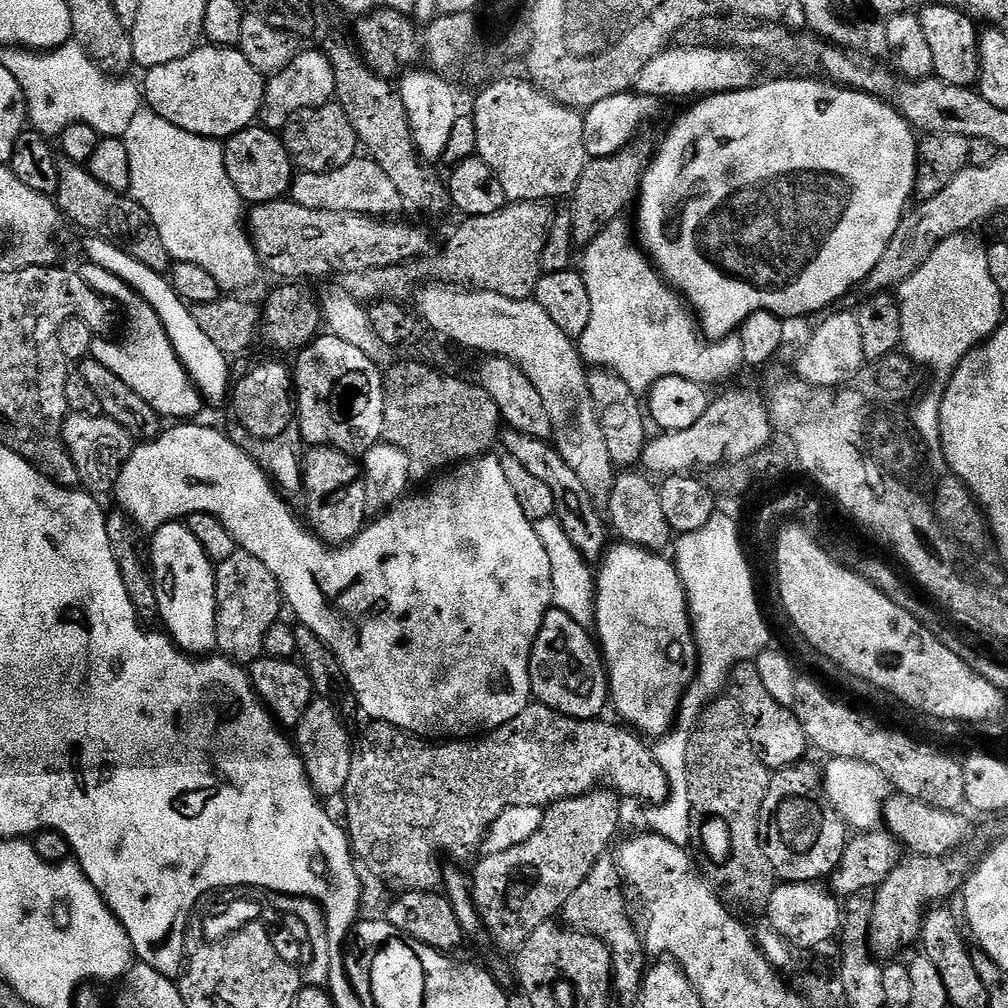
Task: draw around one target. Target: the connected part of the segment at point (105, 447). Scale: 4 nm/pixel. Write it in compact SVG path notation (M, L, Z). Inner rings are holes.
M69 414L64 420L62 444L66 449L67 459L72 459L71 467L85 480L87 491L92 494L111 493L118 482L120 471L130 458L134 447L134 436L115 420L103 414L96 416L76 416Z

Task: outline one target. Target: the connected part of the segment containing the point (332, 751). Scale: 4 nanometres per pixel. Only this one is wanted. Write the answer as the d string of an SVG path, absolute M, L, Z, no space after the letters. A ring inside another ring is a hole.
M316 698L308 705L302 714L300 723L294 729L294 747L304 764L304 773L308 776L308 783L317 797L339 797L346 786L346 778L350 778L350 766L354 751L353 741L348 741L348 732L331 704L331 699Z

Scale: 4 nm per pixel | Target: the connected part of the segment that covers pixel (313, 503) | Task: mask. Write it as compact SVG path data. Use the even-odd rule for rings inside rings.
M316 446L309 452L312 453L309 456L307 453L302 460L302 497L308 507L307 527L323 544L343 546L362 531L366 523L364 515L370 512L361 465L348 453L339 452L337 448Z

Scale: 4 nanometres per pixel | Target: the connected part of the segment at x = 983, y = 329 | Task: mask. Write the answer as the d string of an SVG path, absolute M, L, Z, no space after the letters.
M957 234L946 238L939 246L932 251L930 258L926 258L926 262L922 262L922 266L914 274L910 274L898 286L898 299L900 301L900 343L903 351L906 353L908 359L913 360L921 369L933 372L936 376L947 378L956 371L966 358L966 354L970 354L974 349L979 348L989 336L995 334L997 328L1000 327L1002 321L1005 319L1006 311L1003 308L1003 295L998 290L998 286L994 286L994 278L990 278L990 266L986 266L986 258L988 257L987 247L982 243L979 244L976 240L971 240L971 235Z

